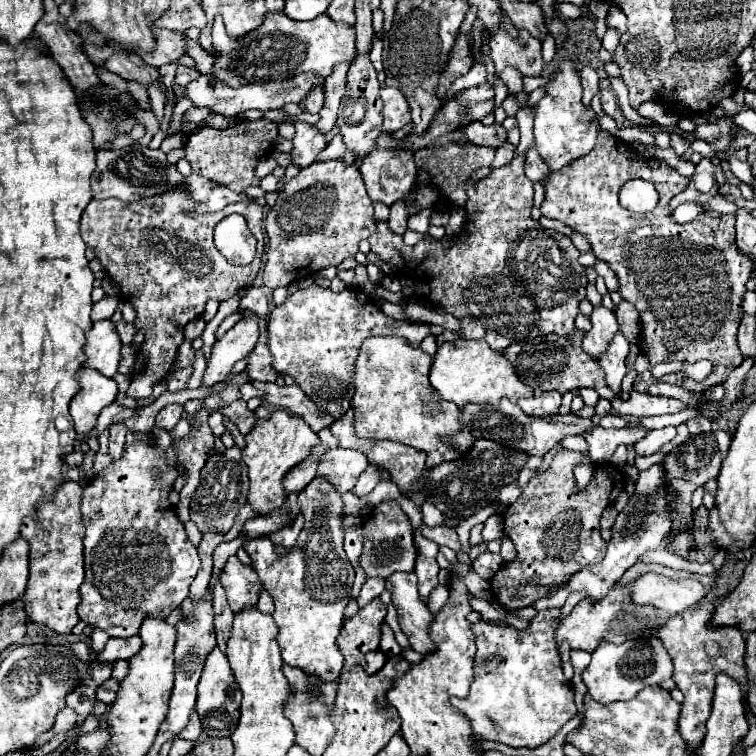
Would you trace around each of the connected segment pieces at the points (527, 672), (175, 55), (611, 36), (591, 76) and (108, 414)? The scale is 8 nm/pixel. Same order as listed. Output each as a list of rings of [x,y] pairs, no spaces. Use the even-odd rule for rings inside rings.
[[[560,608],[538,610],[522,630],[510,624],[498,626],[488,620],[472,624],[478,648],[474,682],[466,698],[452,698],[450,704],[468,716],[476,736],[512,748],[538,748],[552,740],[576,716],[574,694],[562,674],[562,662],[554,642],[560,612]]]
[[[152,28],[154,40],[156,40],[156,48],[154,52],[144,52],[144,50],[136,50],[136,54],[152,66],[162,66],[162,64],[170,64],[176,62],[182,54],[184,54],[184,42],[182,42],[182,34],[178,32],[170,32],[164,28]]]
[[[608,28],[608,30],[606,30],[606,36],[604,36],[604,40],[602,40],[602,46],[604,46],[610,54],[614,54],[616,48],[618,48],[618,42],[620,42],[618,30],[616,30],[616,28]]]
[[[584,66],[580,70],[580,80],[582,80],[582,88],[584,88],[584,96],[582,96],[582,102],[588,106],[592,96],[598,92],[598,74],[594,68],[590,66]]]
[[[114,402],[101,410],[94,430],[100,435],[112,423],[128,418],[132,414],[134,410],[128,410]]]

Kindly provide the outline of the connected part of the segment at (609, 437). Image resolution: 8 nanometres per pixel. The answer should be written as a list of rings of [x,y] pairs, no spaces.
[[[594,426],[594,430],[588,430],[584,432],[582,436],[586,438],[588,442],[588,452],[594,454],[594,460],[600,464],[604,462],[610,462],[614,450],[618,444],[632,444],[632,442],[638,442],[646,432],[640,430],[640,428],[634,428],[634,430],[606,430],[602,426]]]

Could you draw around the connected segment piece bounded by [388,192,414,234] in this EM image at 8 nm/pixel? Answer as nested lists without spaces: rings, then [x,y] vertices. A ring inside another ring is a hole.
[[[414,192],[408,194],[408,198],[404,198],[402,202],[394,202],[394,206],[390,206],[390,218],[388,218],[388,226],[392,232],[396,234],[404,234],[406,232],[406,220],[408,220],[408,200],[412,198]]]

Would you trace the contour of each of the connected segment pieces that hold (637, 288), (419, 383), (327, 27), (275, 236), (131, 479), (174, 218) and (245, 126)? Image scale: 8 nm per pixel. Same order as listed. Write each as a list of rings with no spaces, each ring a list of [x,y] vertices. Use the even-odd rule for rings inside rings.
[[[600,130],[590,154],[576,158],[562,170],[550,170],[550,174],[546,174],[546,198],[540,212],[580,232],[592,244],[596,258],[608,262],[616,272],[620,296],[634,298],[640,308],[640,350],[650,364],[676,360],[678,354],[670,354],[662,344],[662,336],[674,334],[674,326],[688,326],[684,344],[710,342],[706,350],[710,350],[708,360],[714,362],[712,378],[722,382],[744,360],[738,350],[736,332],[742,318],[744,284],[750,280],[752,266],[734,244],[734,214],[710,217],[701,213],[687,224],[676,224],[672,220],[668,202],[672,196],[684,192],[688,184],[690,178],[680,176],[676,168],[670,168],[658,158],[642,158],[618,138],[612,138],[612,134]],[[634,178],[648,180],[656,186],[660,200],[652,212],[638,214],[620,206],[618,192]]]
[[[388,336],[384,340],[364,340],[354,362],[354,428],[358,438],[396,440],[428,454],[426,466],[460,458],[474,442],[466,426],[458,424],[458,406],[442,400],[428,382],[432,358],[404,342]]]
[[[274,12],[266,16],[266,22],[262,22],[258,30],[252,30],[242,38],[230,38],[224,30],[222,18],[214,18],[212,44],[214,44],[212,76],[234,88],[254,82],[286,80],[300,72],[316,72],[318,76],[326,78],[332,74],[334,64],[352,62],[356,54],[354,28],[330,22],[326,14],[320,14],[310,22],[296,22],[286,18],[282,12]]]
[[[326,160],[302,168],[300,174],[282,186],[276,204],[266,216],[270,240],[264,286],[270,290],[288,286],[302,268],[312,268],[312,272],[316,272],[326,266],[338,266],[344,258],[354,256],[358,252],[358,242],[374,234],[374,230],[374,208],[356,164]]]
[[[134,440],[126,446],[124,458],[112,462],[100,476],[96,476],[82,494],[82,518],[86,526],[84,534],[84,568],[86,580],[80,586],[82,602],[78,604],[78,616],[86,624],[102,628],[108,636],[128,638],[138,634],[142,620],[148,614],[166,618],[186,596],[188,588],[200,570],[200,558],[196,546],[188,540],[184,524],[178,520],[174,506],[168,502],[172,484],[178,478],[178,470],[166,464],[166,456],[158,444]]]
[[[176,186],[164,194],[142,198],[134,204],[118,198],[94,198],[82,214],[80,232],[84,242],[96,250],[102,268],[118,284],[122,298],[136,310],[134,326],[144,334],[132,382],[126,392],[126,396],[134,400],[150,398],[154,384],[164,380],[172,370],[176,350],[184,340],[184,326],[204,312],[206,300],[232,298],[238,290],[248,288],[260,270],[264,248],[262,206],[248,200],[210,214],[198,214],[196,206],[198,204],[190,198],[188,188]],[[234,212],[242,214],[250,226],[256,226],[257,252],[248,266],[228,264],[212,240],[216,222]]]
[[[260,118],[256,122],[236,122],[230,128],[202,126],[200,130],[188,134],[184,152],[194,172],[198,172],[208,180],[220,182],[234,192],[244,192],[246,186],[258,184],[254,168],[260,158],[264,158],[274,150],[276,140],[278,140],[278,124],[272,122],[270,118]]]

